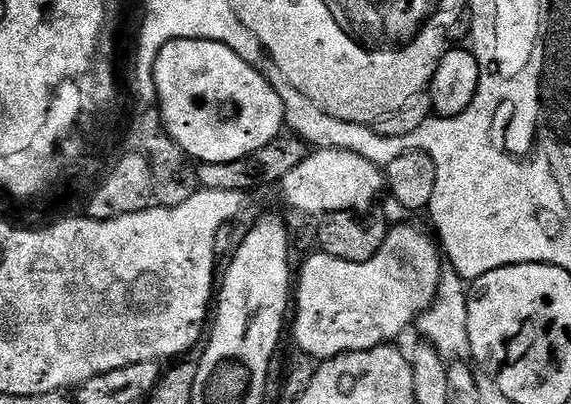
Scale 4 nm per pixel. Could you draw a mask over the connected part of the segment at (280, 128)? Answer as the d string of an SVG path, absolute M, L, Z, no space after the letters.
M179 39L178 41L170 41L170 45L166 45L162 49L162 53L158 53L158 61L154 65L154 85L156 86L156 103L158 104L159 118L162 120L162 127L164 119L163 130L180 146L181 152L192 161L199 161L200 163L238 161L242 157L246 157L250 153L270 145L270 141L279 139L286 127L284 110L282 109L282 97L278 97L278 93L274 93L270 81L266 77L262 77L262 73L258 73L258 69L254 69L249 63L242 61L242 57L238 57L238 53L234 53L234 49L209 39Z

